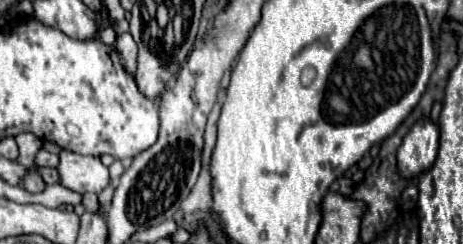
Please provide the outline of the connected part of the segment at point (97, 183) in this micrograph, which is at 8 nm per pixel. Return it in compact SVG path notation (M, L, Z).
M60 151L60 165L58 165L60 185L76 193L100 193L110 177L108 167L102 165L100 157L92 155L78 155L74 151Z

